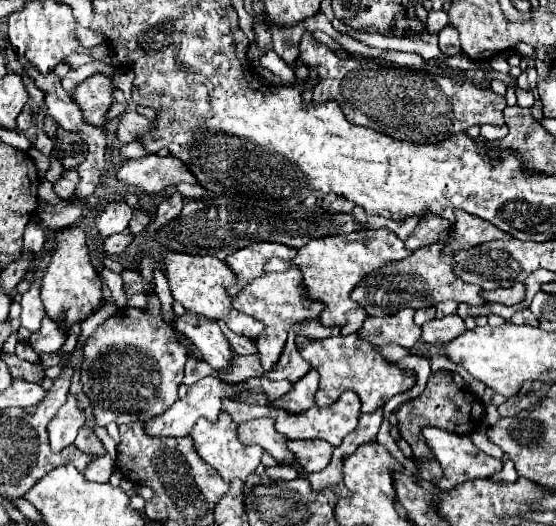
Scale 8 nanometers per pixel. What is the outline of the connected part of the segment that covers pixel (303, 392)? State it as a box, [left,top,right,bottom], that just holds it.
[275,370,319,414]

